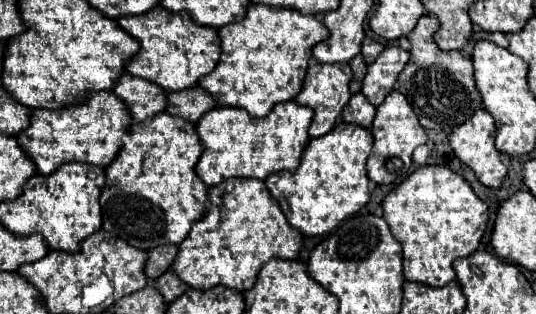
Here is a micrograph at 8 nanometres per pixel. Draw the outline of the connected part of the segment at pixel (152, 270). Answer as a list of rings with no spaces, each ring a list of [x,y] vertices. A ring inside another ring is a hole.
[[[162,245],[148,251],[148,263],[146,263],[146,275],[150,281],[158,279],[164,271],[168,271],[178,255],[178,245]]]

